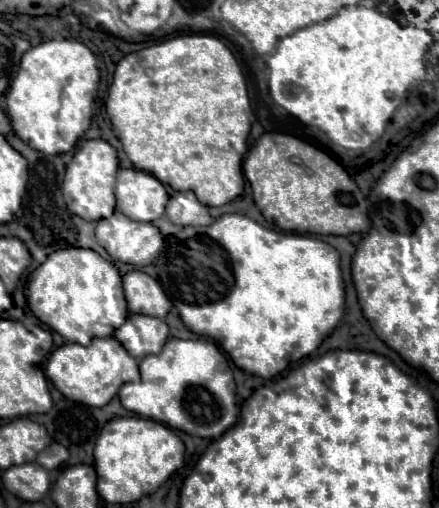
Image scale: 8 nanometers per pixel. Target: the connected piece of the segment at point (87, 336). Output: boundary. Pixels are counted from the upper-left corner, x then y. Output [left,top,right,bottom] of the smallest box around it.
[28,247,128,345]

